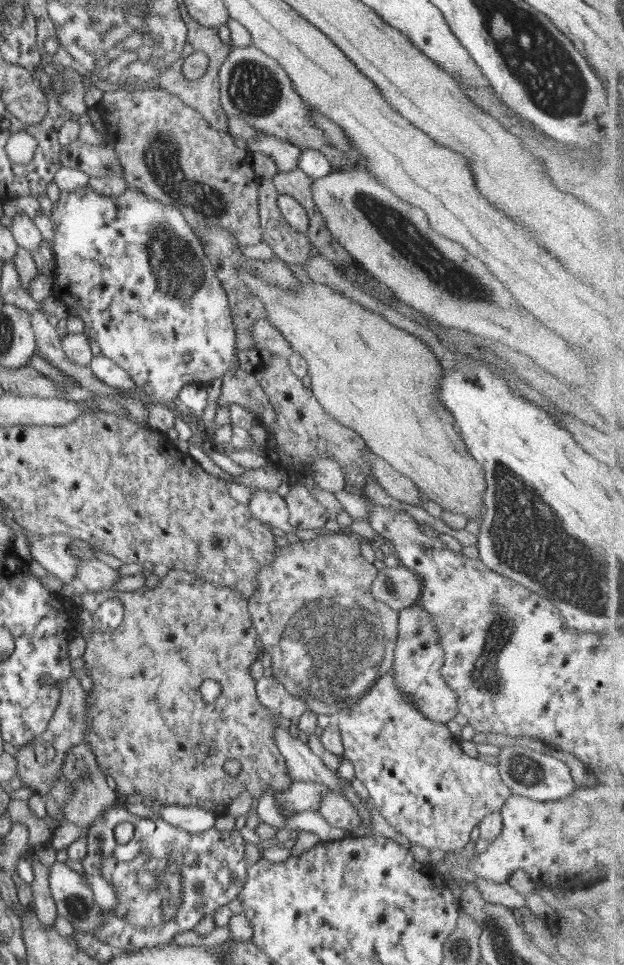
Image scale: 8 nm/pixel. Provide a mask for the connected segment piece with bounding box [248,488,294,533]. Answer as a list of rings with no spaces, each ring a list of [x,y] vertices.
[[[270,488],[251,490],[252,496],[248,506],[254,518],[277,529],[283,529],[286,533],[294,529],[288,523],[288,507],[280,495],[274,494]]]

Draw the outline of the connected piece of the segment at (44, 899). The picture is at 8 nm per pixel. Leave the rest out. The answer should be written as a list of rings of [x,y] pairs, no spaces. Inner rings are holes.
[[[39,860],[32,861],[34,871],[34,881],[30,886],[33,892],[32,910],[35,916],[44,924],[46,928],[55,924],[57,917],[57,908],[50,894],[50,885],[48,885],[48,866],[44,866]]]

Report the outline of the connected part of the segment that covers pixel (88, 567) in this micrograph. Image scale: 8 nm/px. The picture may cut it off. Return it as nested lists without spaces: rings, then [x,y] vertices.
[[[82,559],[78,563],[78,576],[90,591],[108,591],[122,578],[118,570],[100,561],[100,559]]]

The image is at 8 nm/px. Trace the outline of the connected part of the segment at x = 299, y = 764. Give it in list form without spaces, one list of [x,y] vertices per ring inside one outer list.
[[[280,724],[274,726],[275,744],[283,756],[286,764],[286,771],[289,778],[294,782],[314,782],[328,786],[330,791],[342,794],[342,783],[336,772],[330,771],[319,756],[312,753],[312,750],[301,742],[294,739],[289,729],[282,728]]]

